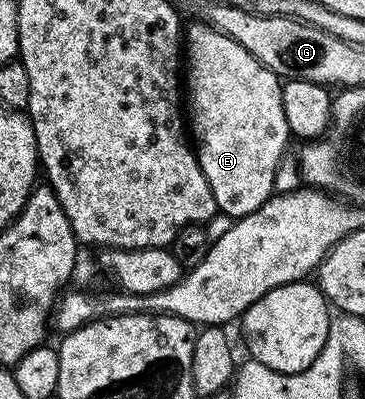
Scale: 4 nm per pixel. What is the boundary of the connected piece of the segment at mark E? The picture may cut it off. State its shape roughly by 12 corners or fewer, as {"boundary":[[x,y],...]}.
{"boundary":[[207,23],[184,99],[223,215],[275,194],[283,80]]}

